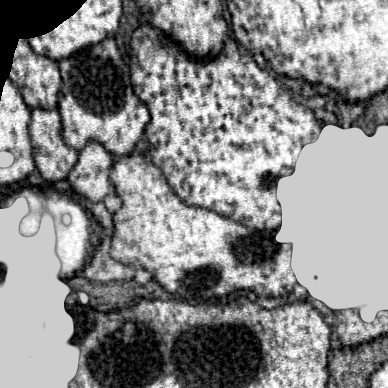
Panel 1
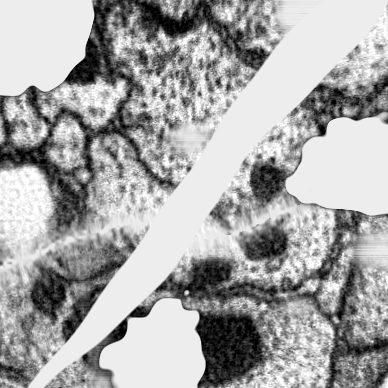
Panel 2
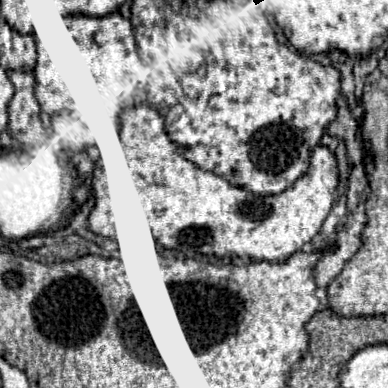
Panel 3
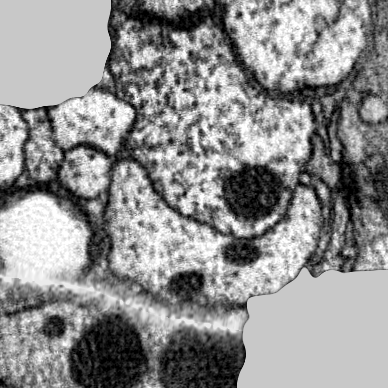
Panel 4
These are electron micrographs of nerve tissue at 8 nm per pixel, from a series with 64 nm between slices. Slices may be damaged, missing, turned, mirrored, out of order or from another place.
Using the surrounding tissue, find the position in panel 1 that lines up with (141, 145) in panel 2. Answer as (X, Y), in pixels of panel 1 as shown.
(169, 169)

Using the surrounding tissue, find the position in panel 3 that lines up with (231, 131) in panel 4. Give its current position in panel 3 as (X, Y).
(258, 87)

